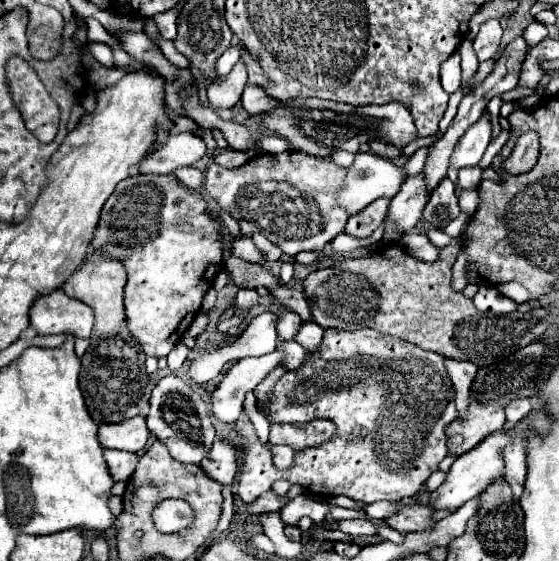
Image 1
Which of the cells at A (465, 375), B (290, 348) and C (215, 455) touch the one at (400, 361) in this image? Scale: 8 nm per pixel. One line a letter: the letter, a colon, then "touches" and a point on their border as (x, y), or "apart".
A: touches (453, 388)
B: touches (300, 365)
C: touches (237, 476)

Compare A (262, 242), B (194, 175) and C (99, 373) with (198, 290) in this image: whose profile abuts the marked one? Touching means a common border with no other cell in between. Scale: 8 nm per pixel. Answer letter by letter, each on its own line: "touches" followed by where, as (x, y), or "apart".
A: apart
B: touches (183, 184)
C: touches (123, 298)

